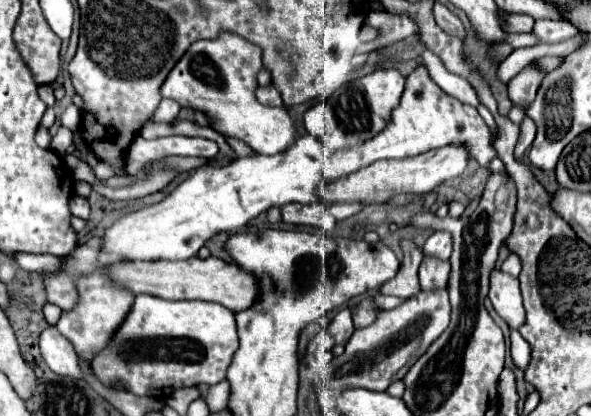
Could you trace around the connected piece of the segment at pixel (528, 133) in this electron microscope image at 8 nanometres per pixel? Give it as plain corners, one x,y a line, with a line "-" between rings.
524,117
522,123
520,123
520,139
516,143
516,149
514,149
514,157
516,161
522,161
526,149
532,145
534,141
534,135
536,135
536,127
534,127
534,121
530,117

